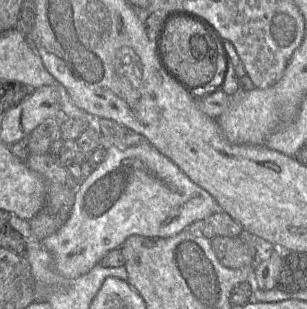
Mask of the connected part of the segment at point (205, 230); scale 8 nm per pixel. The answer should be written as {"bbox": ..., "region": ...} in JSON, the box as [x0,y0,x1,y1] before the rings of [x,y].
{"bbox":[185,211,244,241],"region":[[[223,211],[193,222],[185,231],[210,241],[215,237],[238,237],[244,232],[242,226]]]}

